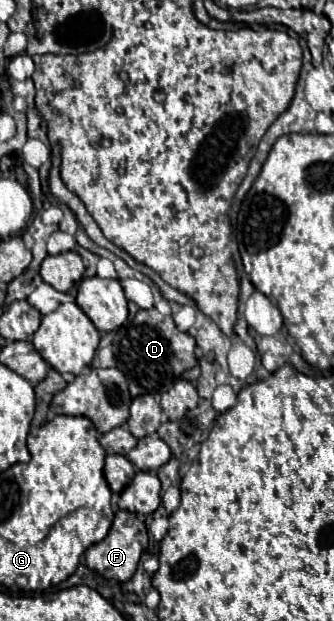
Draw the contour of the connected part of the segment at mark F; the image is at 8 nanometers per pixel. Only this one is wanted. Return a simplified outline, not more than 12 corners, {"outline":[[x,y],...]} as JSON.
{"outline":[[117,511],[85,553],[105,579],[129,581],[148,547],[135,513]]}

